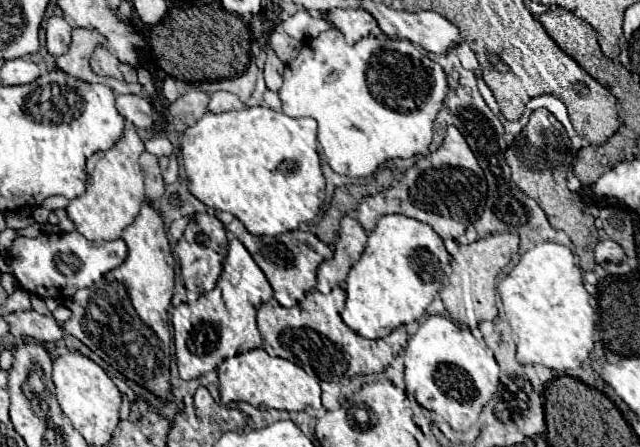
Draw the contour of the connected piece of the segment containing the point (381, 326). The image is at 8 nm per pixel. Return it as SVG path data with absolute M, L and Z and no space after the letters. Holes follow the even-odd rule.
M400 214L382 216L378 226L370 232L360 260L348 274L342 320L350 330L368 340L384 338L394 328L420 320L440 292L448 264L450 254L442 238L428 224ZM412 260L418 260L418 272Z

